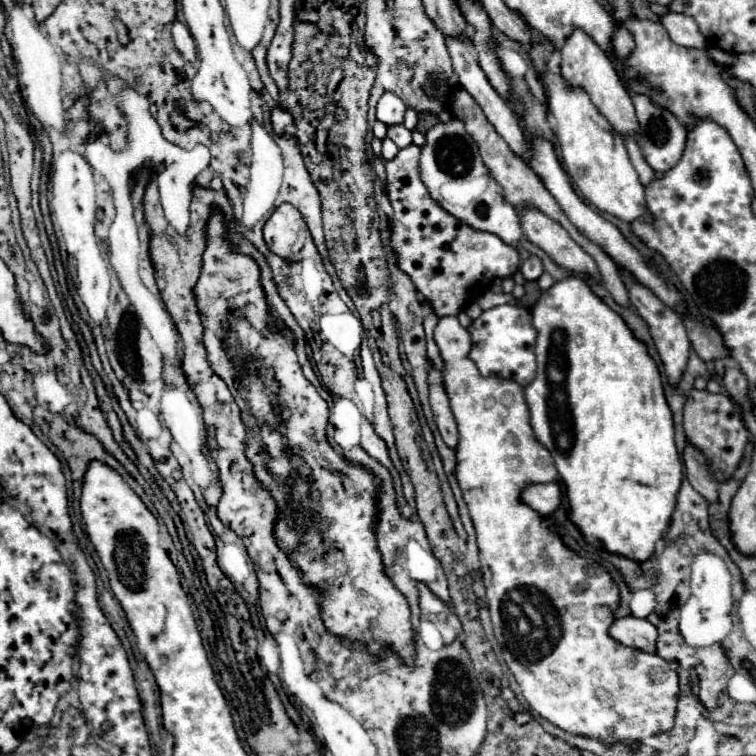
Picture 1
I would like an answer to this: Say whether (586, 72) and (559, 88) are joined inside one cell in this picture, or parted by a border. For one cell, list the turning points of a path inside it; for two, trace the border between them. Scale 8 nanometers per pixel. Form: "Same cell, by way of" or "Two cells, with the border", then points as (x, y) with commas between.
Two cells, with the border (561, 73), (567, 80), (567, 83), (570, 83), (572, 86), (581, 86), (587, 91), (591, 101), (609, 123)

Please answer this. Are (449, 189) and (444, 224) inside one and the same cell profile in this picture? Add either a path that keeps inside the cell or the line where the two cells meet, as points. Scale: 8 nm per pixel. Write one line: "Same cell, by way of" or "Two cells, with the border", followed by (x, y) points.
Two cells, with the border (423, 181), (423, 185), (429, 191), (433, 201), (436, 201), (448, 214), (453, 215), (460, 222), (466, 223), (472, 229)

